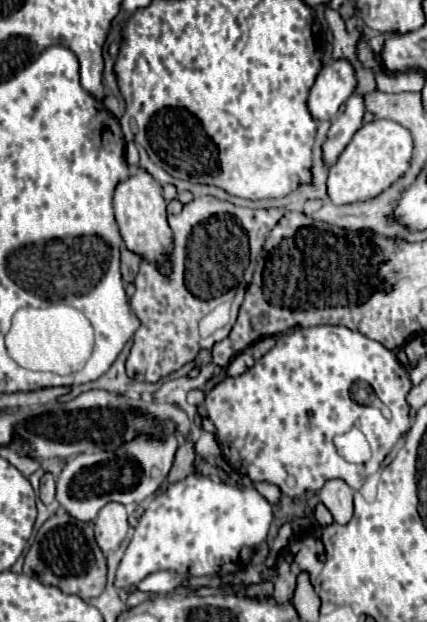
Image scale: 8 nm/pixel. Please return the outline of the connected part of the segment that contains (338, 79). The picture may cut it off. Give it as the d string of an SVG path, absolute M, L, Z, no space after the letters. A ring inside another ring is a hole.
M341 59L325 65L317 75L315 85L311 87L307 99L309 113L315 121L331 121L337 115L341 103L351 97L355 87L357 81L353 67L347 61Z

